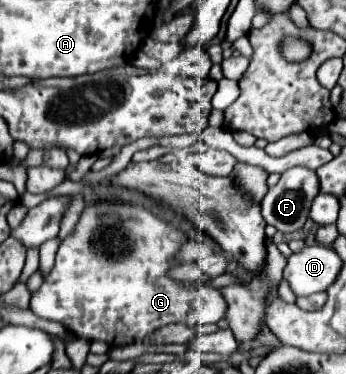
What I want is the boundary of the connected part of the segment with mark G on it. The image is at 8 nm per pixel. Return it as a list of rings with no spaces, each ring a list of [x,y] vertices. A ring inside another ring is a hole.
[[[112,202],[86,206],[74,234],[60,244],[52,272],[44,278],[42,288],[32,294],[30,310],[40,318],[62,322],[66,330],[78,338],[86,338],[90,342],[102,340],[110,346],[142,342],[152,330],[174,322],[188,326],[217,324],[220,318],[224,318],[226,302],[216,288],[208,286],[192,290],[182,282],[170,280],[166,274],[172,268],[174,254],[180,250],[182,242],[184,236],[178,230],[140,206]]]

